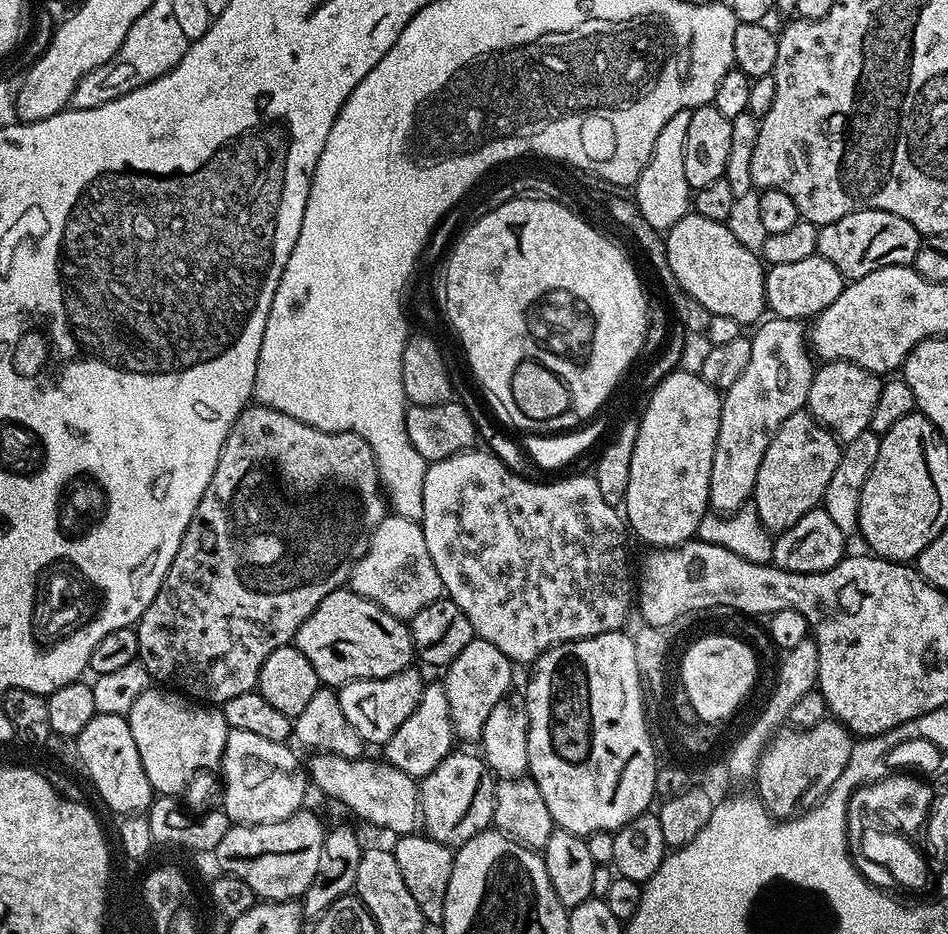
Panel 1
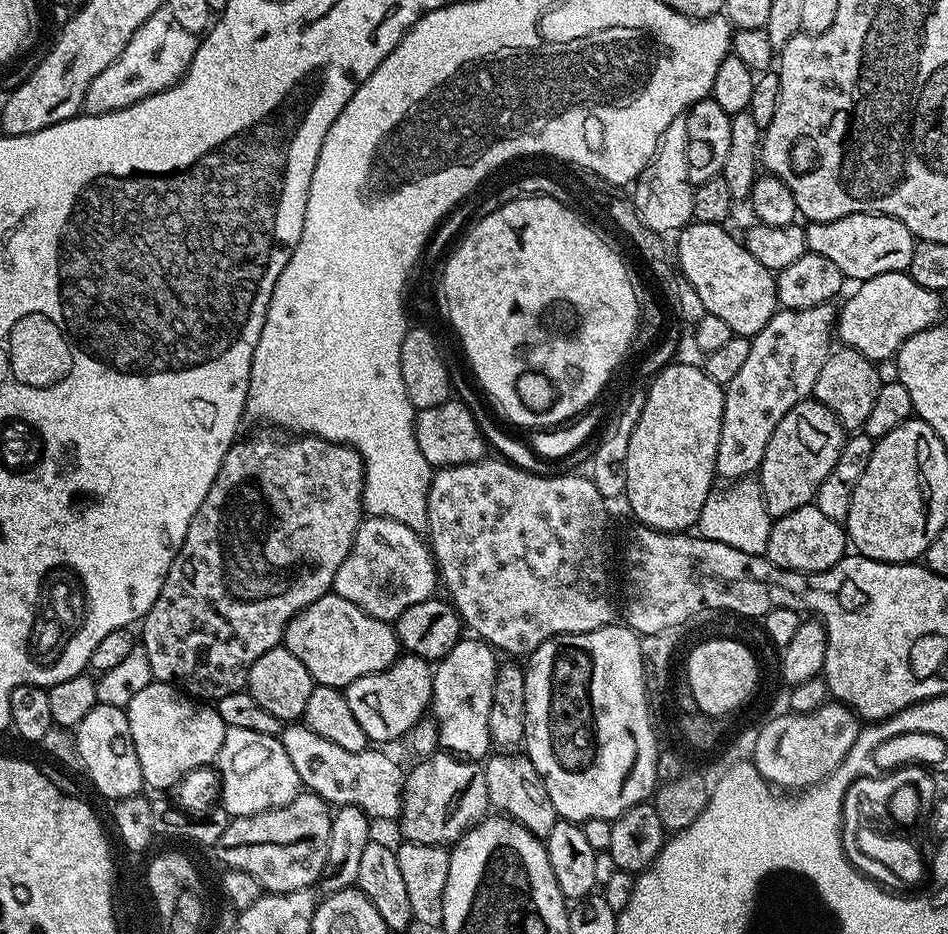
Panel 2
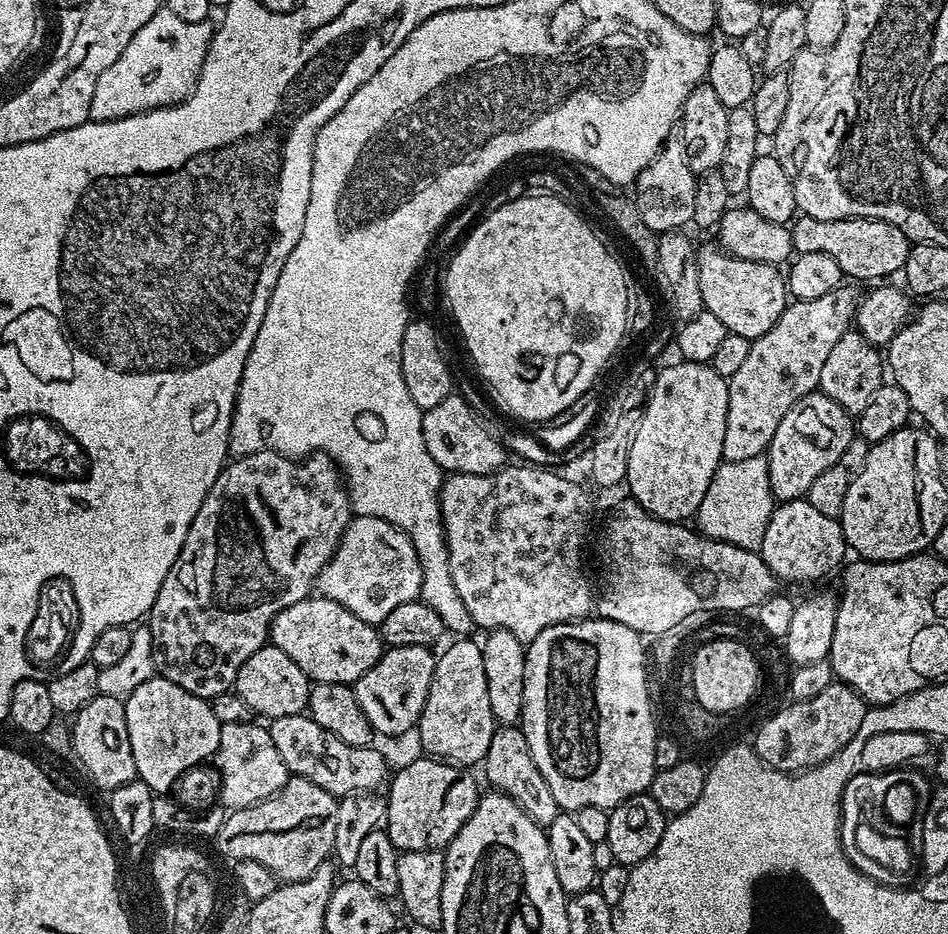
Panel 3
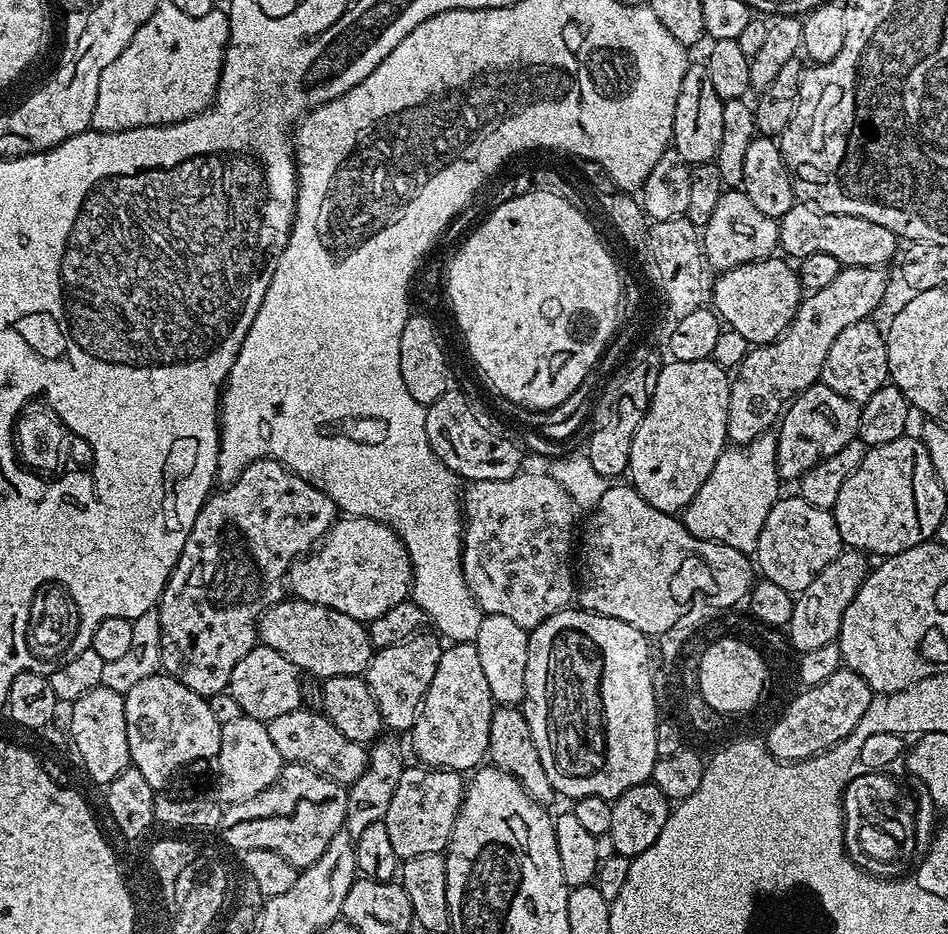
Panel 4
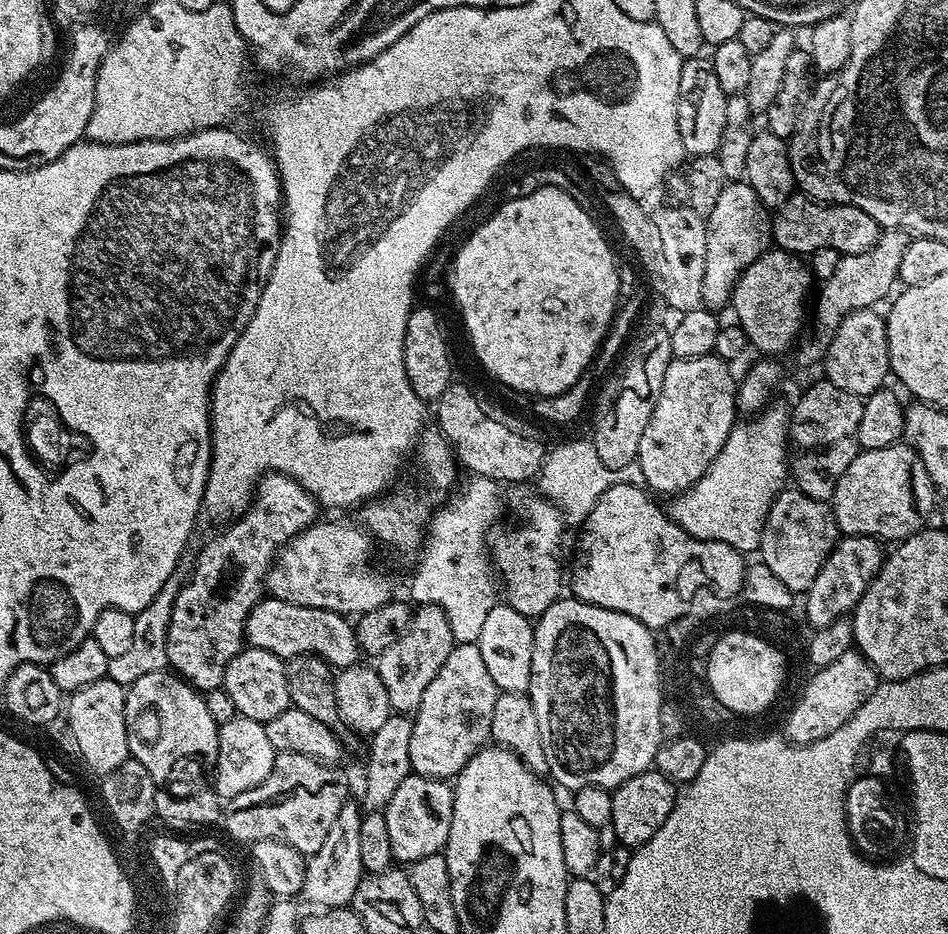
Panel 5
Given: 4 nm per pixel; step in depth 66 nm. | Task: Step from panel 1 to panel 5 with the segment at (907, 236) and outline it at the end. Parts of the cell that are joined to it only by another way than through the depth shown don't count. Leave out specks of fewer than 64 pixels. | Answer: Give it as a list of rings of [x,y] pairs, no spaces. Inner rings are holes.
[[[803,194],[789,196],[779,208],[775,209],[770,220],[771,243],[781,252],[793,254],[811,254],[823,248],[833,248],[838,250],[841,256],[853,256],[873,248],[880,241],[881,235],[880,224],[874,222],[874,218],[870,218],[870,214],[866,214],[866,210],[858,210],[849,204],[825,204]]]

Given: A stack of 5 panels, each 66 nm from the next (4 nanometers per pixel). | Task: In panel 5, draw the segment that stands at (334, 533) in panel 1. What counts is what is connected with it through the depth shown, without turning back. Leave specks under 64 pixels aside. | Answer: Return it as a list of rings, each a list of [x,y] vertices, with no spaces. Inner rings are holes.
[[[265,472],[256,481],[252,499],[247,508],[239,513],[231,522],[225,523],[217,536],[212,536],[200,548],[196,561],[192,564],[192,573],[180,585],[176,601],[170,614],[170,626],[166,634],[166,654],[168,668],[181,680],[191,684],[197,692],[203,694],[221,687],[226,674],[226,666],[230,658],[234,658],[245,647],[244,627],[250,610],[266,592],[265,580],[268,568],[276,558],[276,553],[293,540],[300,532],[304,532],[312,524],[317,523],[318,505],[296,480],[289,479],[281,472]]]

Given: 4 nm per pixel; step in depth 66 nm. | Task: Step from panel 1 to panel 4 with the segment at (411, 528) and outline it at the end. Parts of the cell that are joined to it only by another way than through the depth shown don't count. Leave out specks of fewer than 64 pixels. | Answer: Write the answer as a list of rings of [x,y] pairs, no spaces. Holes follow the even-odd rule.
[[[344,516],[328,529],[312,551],[292,563],[286,588],[297,600],[314,602],[361,622],[386,614],[390,606],[409,599],[412,563],[400,535],[387,524],[365,516]]]

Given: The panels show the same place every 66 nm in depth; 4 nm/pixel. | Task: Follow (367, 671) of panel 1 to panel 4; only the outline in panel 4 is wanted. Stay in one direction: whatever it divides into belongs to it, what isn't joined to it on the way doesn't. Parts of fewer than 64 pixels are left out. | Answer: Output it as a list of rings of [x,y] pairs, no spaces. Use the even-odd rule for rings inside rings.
[[[295,598],[279,600],[263,612],[258,625],[258,640],[270,646],[270,650],[278,650],[278,654],[301,673],[321,681],[367,673],[374,651],[367,627],[361,621],[350,618],[350,614]]]

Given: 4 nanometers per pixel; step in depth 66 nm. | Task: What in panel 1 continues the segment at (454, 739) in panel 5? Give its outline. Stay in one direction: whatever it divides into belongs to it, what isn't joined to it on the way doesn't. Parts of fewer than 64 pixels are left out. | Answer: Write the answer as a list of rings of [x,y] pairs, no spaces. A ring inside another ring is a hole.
[[[473,638],[470,646],[464,647],[462,654],[458,654],[458,658],[454,658],[454,662],[443,669],[446,702],[450,702],[452,725],[461,741],[479,741],[486,718],[490,718],[490,710],[494,710],[494,706],[498,706],[498,702],[513,691],[512,671],[514,665],[506,658],[506,654],[502,654],[498,646],[490,646],[490,642],[479,638]]]

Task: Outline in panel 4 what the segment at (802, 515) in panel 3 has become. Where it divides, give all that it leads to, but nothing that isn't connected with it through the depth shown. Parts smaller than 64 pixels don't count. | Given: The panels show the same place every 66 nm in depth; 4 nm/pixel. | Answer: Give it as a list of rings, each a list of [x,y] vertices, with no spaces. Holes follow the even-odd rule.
[[[799,494],[787,496],[777,500],[770,514],[766,514],[766,526],[762,526],[762,534],[758,534],[754,564],[763,579],[782,586],[782,590],[799,594],[838,558],[842,545],[829,509],[810,506]]]

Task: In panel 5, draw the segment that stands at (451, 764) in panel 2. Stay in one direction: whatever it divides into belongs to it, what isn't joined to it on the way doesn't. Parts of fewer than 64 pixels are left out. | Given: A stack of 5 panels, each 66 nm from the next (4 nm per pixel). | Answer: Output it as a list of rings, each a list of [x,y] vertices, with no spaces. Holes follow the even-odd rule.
[[[415,774],[408,776],[394,790],[394,798],[382,810],[390,830],[393,861],[407,866],[426,854],[443,852],[450,834],[450,818],[454,814],[453,785],[447,780],[434,780]]]

